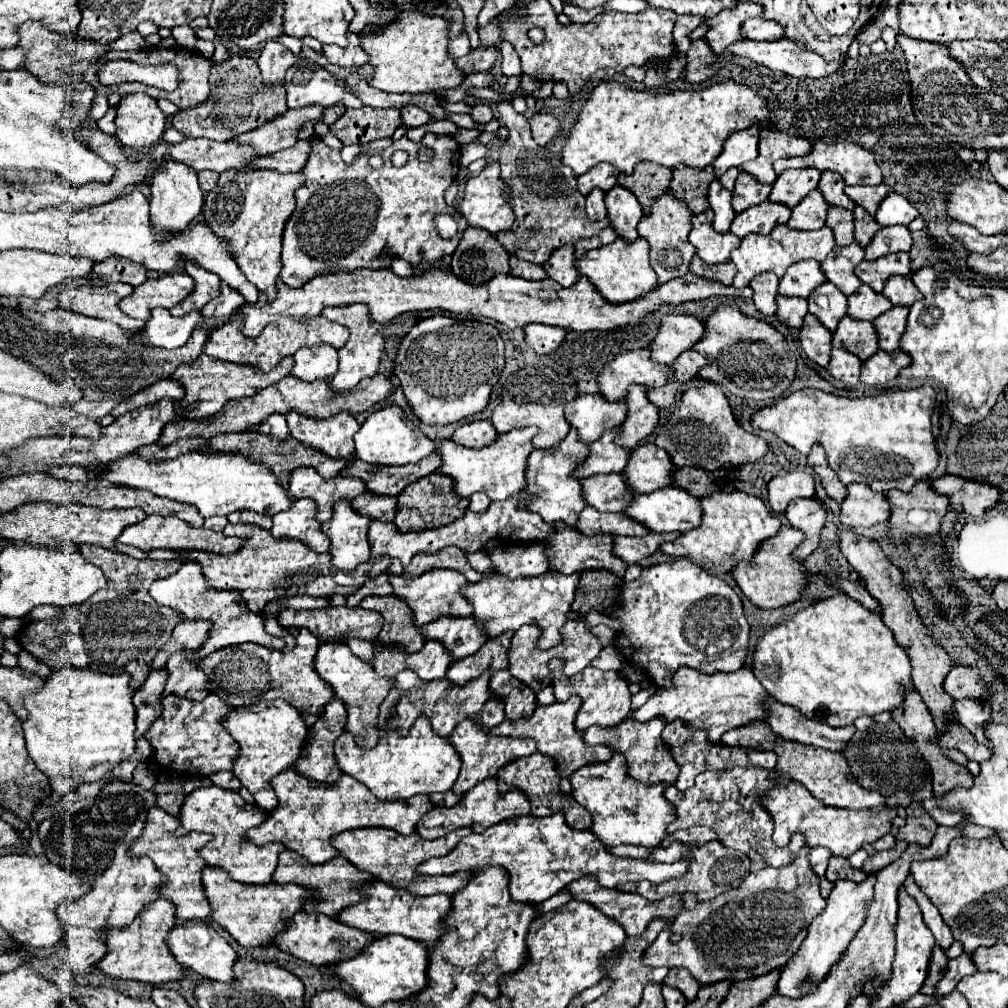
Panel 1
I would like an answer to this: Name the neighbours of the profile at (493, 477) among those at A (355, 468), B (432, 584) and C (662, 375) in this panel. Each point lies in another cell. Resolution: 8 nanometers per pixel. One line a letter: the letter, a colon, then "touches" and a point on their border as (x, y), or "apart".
A: touches (440, 459)
B: apart
C: apart

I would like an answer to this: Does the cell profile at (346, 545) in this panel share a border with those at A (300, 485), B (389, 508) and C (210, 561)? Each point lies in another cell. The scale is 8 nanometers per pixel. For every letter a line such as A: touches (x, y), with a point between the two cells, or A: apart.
A: touches (331, 506)
B: touches (359, 513)
C: touches (331, 562)

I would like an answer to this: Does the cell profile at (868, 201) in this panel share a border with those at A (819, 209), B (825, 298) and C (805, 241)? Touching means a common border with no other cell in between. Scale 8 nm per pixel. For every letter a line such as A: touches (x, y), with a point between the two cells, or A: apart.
A: apart
B: apart
C: apart

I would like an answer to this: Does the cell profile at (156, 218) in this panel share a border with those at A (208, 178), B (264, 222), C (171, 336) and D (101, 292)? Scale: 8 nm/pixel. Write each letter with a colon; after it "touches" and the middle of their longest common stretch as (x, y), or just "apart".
A: touches (199, 184)
B: touches (203, 201)
C: apart
D: apart

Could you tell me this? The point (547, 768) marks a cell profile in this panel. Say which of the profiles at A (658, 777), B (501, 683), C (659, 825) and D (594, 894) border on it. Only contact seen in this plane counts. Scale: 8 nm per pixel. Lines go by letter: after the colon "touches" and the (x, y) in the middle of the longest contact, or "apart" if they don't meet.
A: apart
B: apart
C: touches (585, 809)
D: apart

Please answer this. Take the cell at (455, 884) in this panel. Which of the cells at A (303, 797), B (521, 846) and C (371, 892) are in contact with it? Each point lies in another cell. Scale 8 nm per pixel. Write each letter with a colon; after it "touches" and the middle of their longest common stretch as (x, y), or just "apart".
A: touches (366, 827)
B: touches (441, 856)
C: touches (409, 892)

